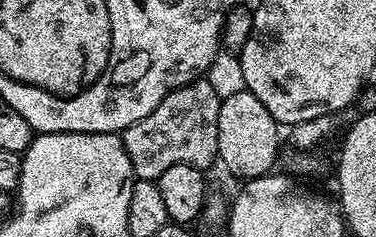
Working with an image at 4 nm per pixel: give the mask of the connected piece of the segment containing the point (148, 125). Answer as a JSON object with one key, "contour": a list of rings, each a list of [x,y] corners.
{"contour":[[[199,77],[178,87],[148,113],[148,117],[140,117],[136,125],[128,125],[128,129],[121,132],[122,144],[128,153],[128,161],[132,161],[132,169],[139,179],[157,181],[164,173],[164,169],[172,169],[172,165],[192,165],[193,167],[209,168],[210,162],[218,159],[217,151],[217,121],[220,116],[222,100],[219,99],[216,89],[204,77]]]}

